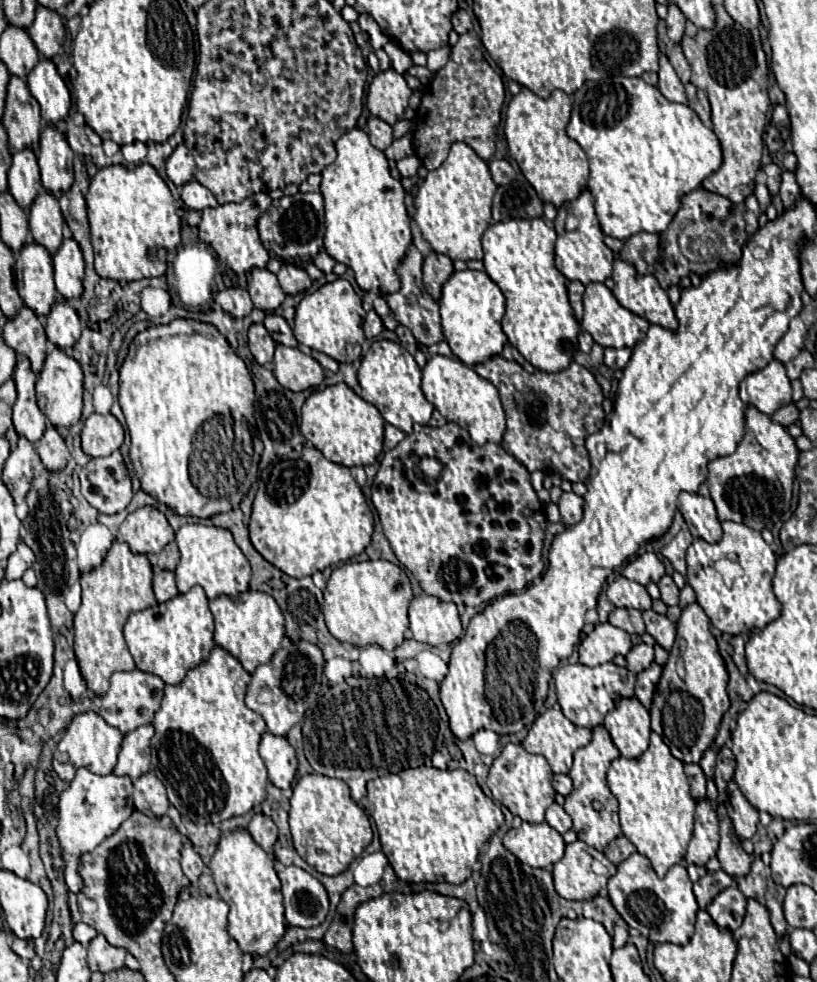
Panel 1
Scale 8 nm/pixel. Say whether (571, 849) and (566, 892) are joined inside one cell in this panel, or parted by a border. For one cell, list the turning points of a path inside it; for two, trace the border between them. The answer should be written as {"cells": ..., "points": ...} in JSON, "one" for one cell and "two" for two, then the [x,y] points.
{"cells":"one","points":[[578,892]]}

